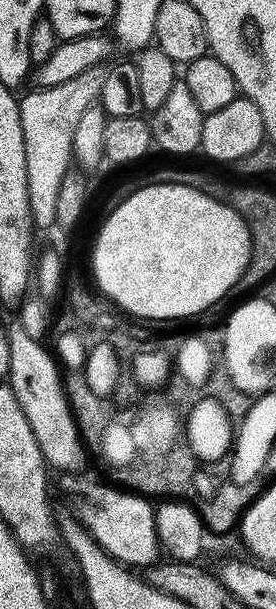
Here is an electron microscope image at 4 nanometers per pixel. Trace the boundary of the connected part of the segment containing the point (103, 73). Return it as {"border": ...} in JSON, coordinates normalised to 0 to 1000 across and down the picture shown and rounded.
{"border":[[[351,103],[254,133],[120,146],[69,164],[76,215],[91,235],[94,309],[105,314],[112,358],[141,378],[192,374],[203,368],[203,332],[217,307],[268,264],[264,225],[275,204],[312,177],[366,164],[391,117],[388,105]]]}

